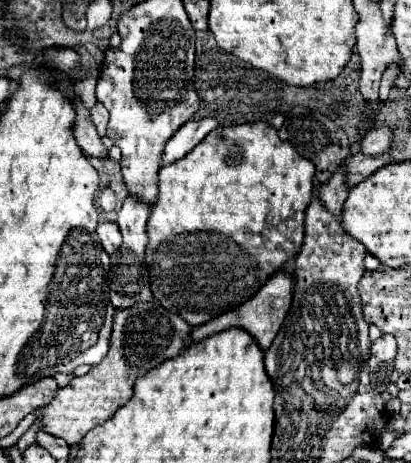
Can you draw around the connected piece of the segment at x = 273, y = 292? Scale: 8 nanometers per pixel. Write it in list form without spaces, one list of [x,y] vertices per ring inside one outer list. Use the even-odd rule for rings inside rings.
[[[280,269],[280,271],[274,273],[274,277],[270,277],[260,287],[260,291],[252,299],[246,301],[246,305],[240,305],[240,307],[236,307],[236,309],[232,309],[232,311],[228,311],[228,313],[224,313],[220,317],[214,317],[212,321],[196,327],[192,331],[192,339],[194,341],[202,341],[208,335],[214,335],[218,331],[224,331],[228,327],[242,327],[242,329],[246,329],[248,333],[254,335],[254,339],[258,341],[258,345],[262,349],[268,349],[270,343],[274,341],[274,337],[276,337],[276,333],[278,333],[284,317],[286,317],[290,305],[292,305],[292,275],[288,271],[284,271],[284,269]]]

